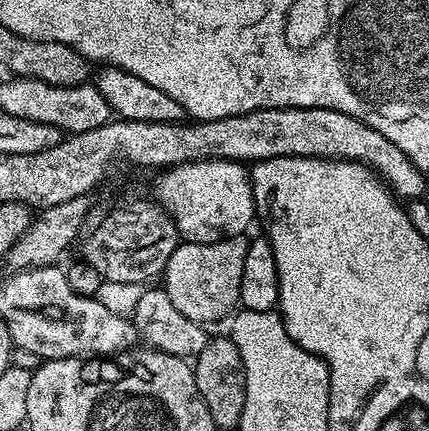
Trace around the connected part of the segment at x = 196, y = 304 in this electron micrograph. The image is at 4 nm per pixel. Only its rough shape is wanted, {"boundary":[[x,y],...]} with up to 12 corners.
{"boundary":[[248,239],[184,241],[161,275],[200,324],[239,306]]}

